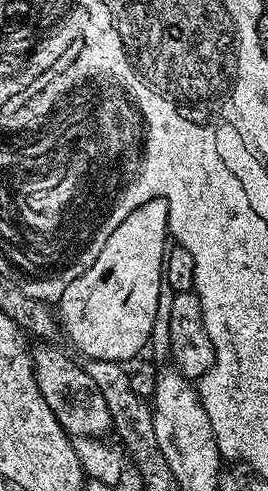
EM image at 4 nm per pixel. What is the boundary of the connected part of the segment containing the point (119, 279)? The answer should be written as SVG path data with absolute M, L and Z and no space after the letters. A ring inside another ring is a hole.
M160 196L137 206L101 246L97 262L57 299L57 319L75 348L89 360L128 362L147 344L155 319L160 319L159 295L165 292L163 265L169 251L169 206Z

